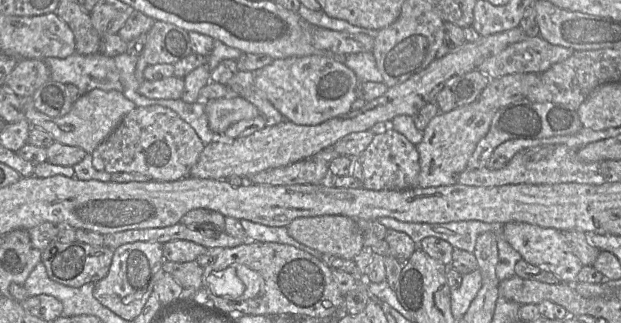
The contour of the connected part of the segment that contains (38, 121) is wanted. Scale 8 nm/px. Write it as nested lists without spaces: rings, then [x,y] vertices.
[[[94,89],[83,94],[73,103],[71,110],[62,117],[50,117],[38,111],[32,97],[20,97],[25,117],[32,127],[38,127],[50,134],[54,141],[92,152],[116,129],[122,119],[136,106],[116,90]]]

